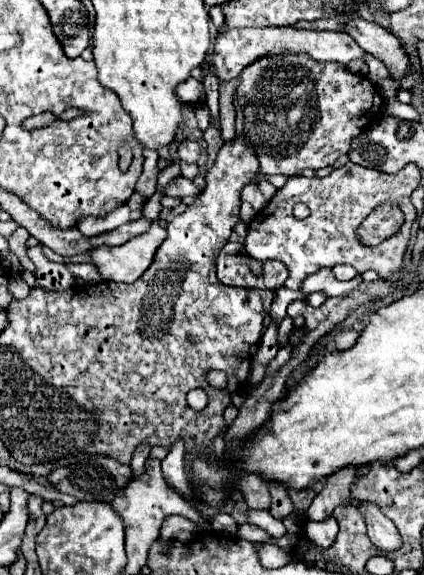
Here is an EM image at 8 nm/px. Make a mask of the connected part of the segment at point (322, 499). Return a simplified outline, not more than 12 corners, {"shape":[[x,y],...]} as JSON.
{"shape":[[360,466],[330,476],[308,508],[310,520],[324,520],[340,504],[354,501],[350,486]]}

